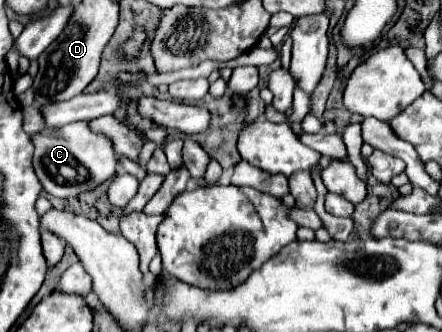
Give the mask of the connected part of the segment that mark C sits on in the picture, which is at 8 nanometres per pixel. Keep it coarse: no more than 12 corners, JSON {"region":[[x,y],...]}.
{"region":[[87,122],[31,136],[47,194],[93,190],[117,168]]}

